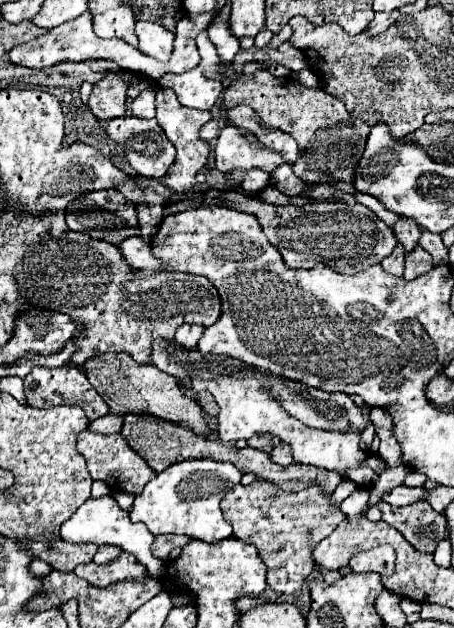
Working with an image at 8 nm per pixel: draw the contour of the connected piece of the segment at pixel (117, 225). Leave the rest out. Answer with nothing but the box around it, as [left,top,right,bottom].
[66,189,138,245]

